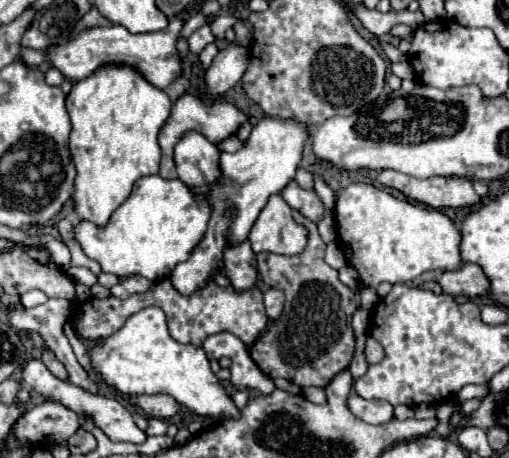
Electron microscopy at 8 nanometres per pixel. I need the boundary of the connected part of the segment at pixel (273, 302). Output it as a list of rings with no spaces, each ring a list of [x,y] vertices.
[[[269,288],[265,294],[265,310],[267,310],[267,316],[271,320],[279,318],[279,314],[283,312],[283,304],[285,304],[285,294],[281,290],[275,290],[275,288]]]

